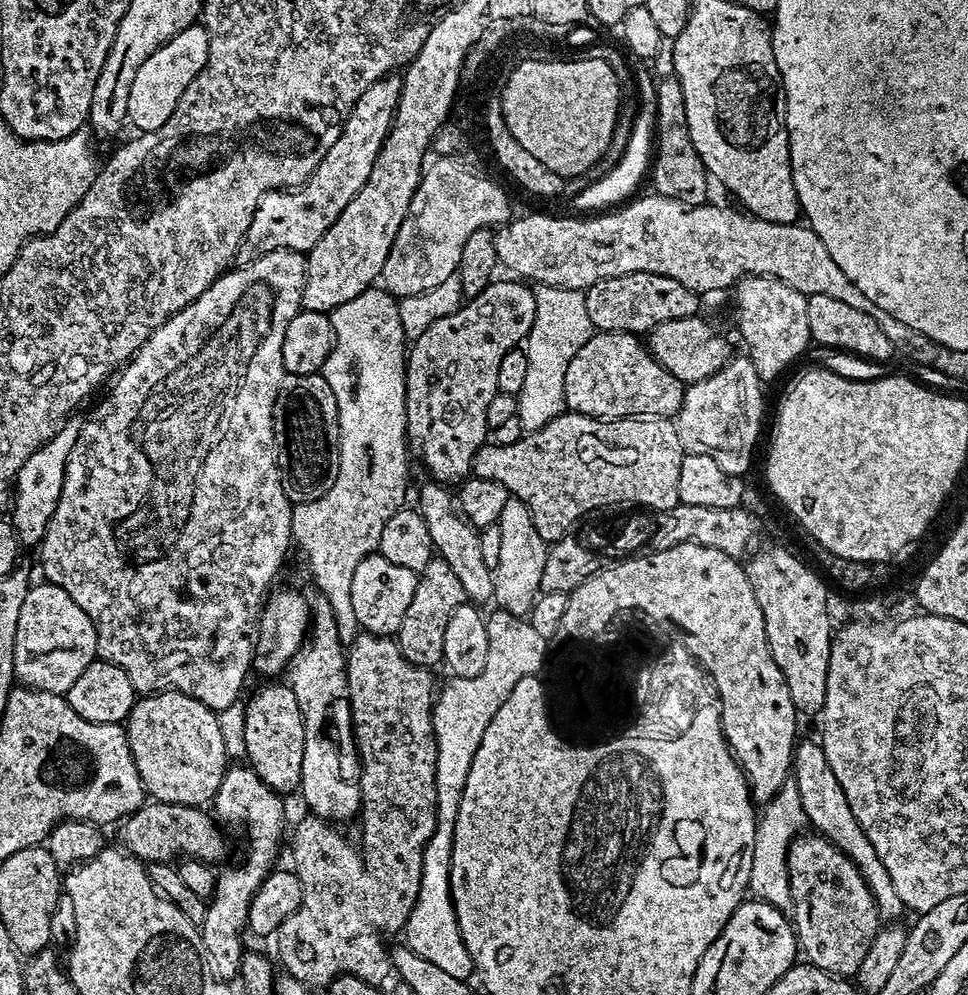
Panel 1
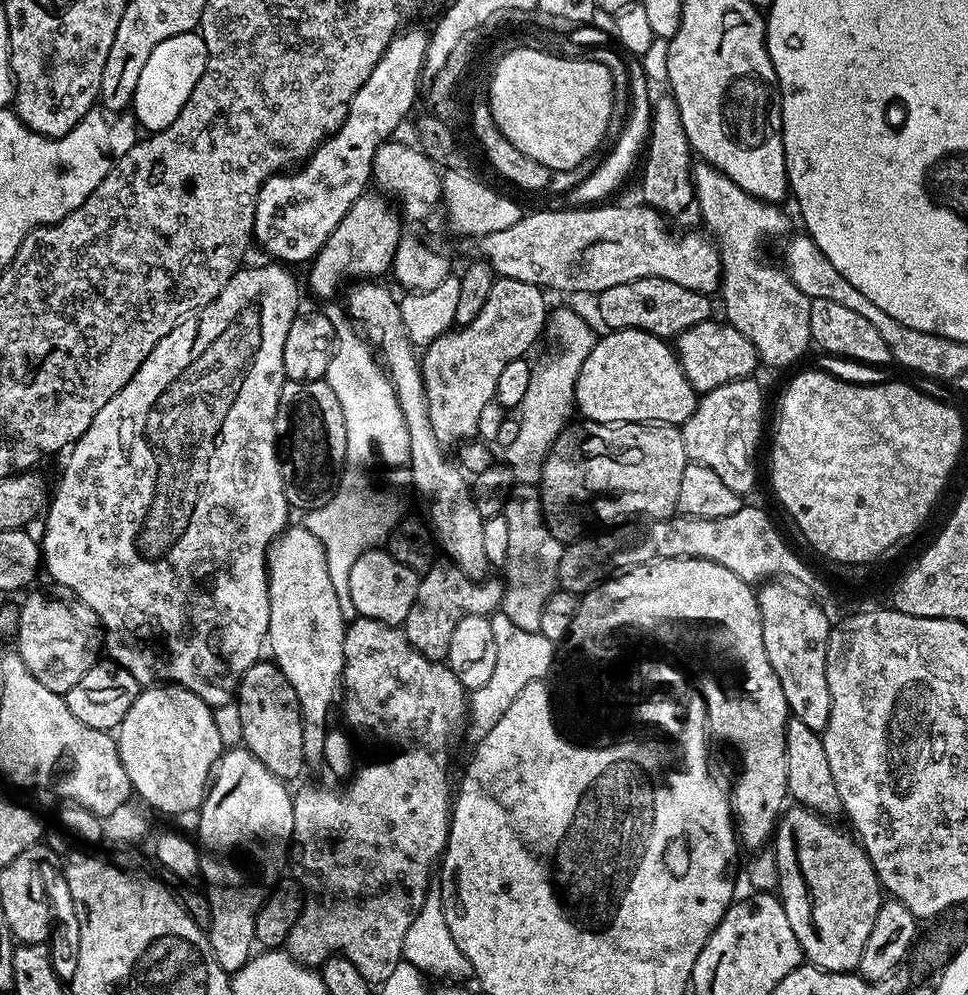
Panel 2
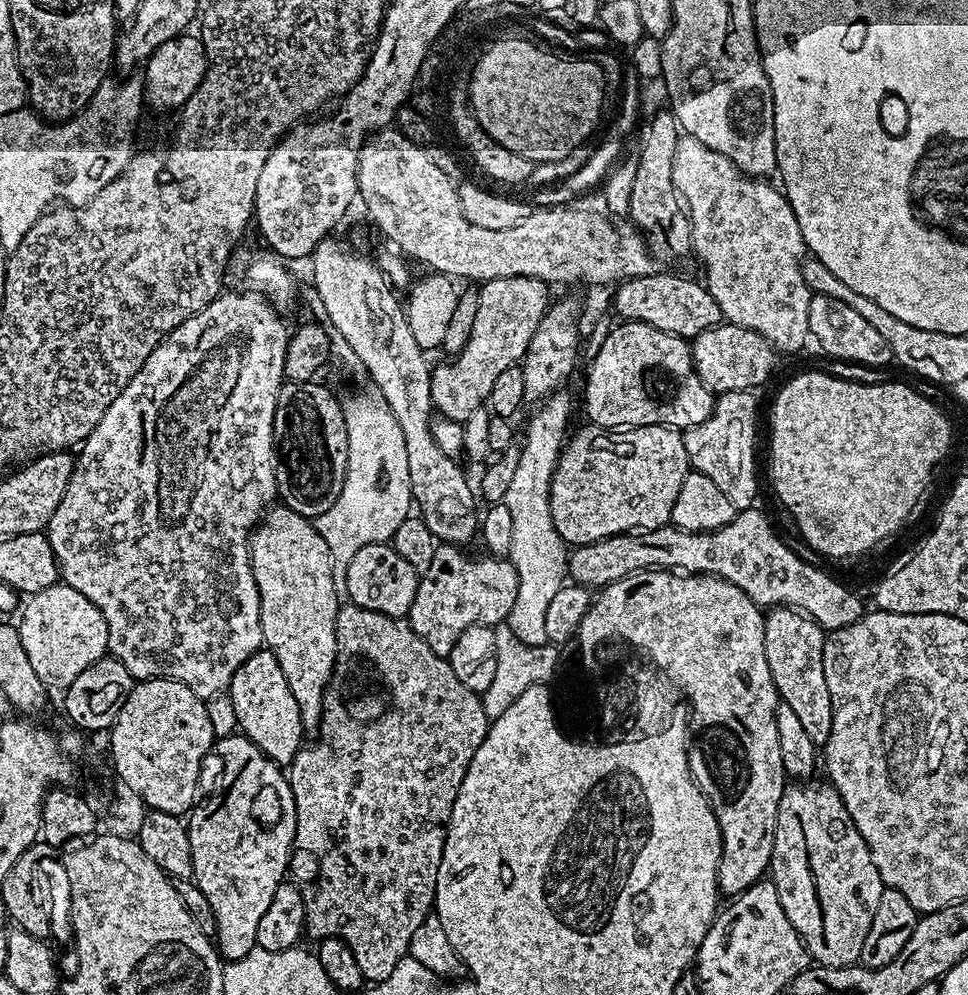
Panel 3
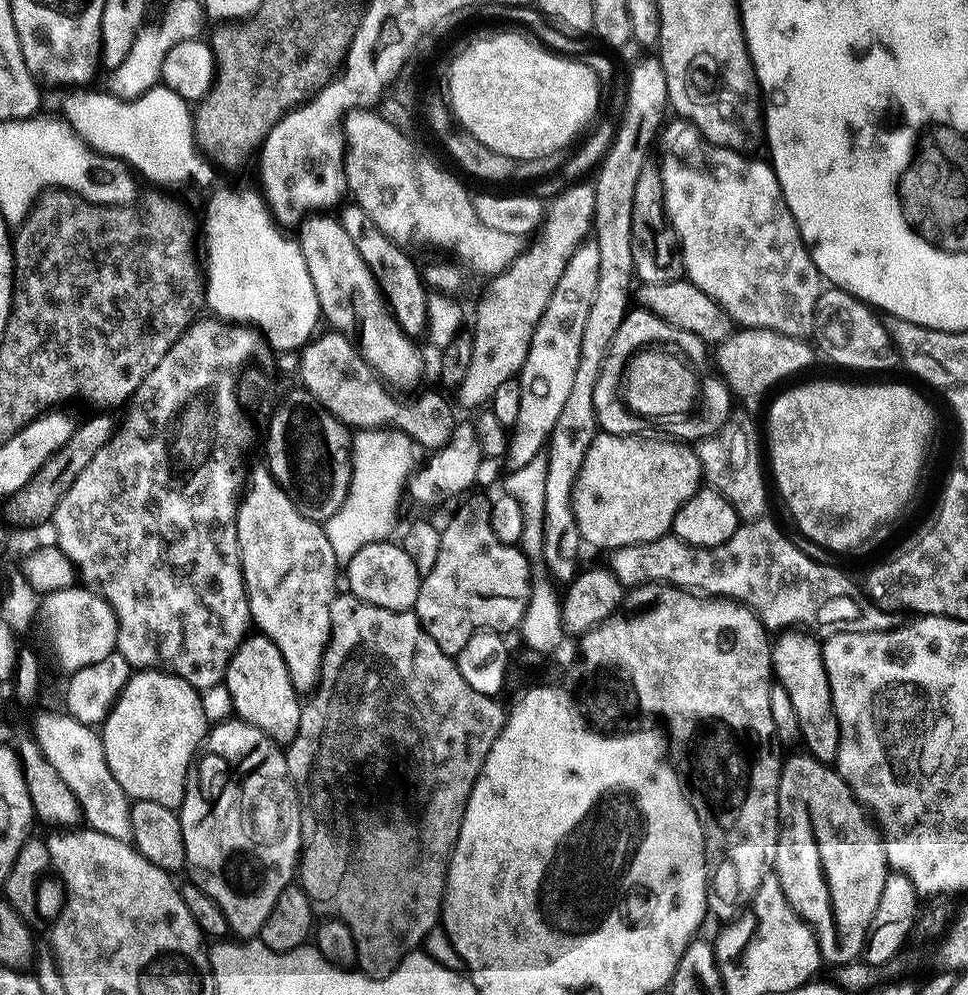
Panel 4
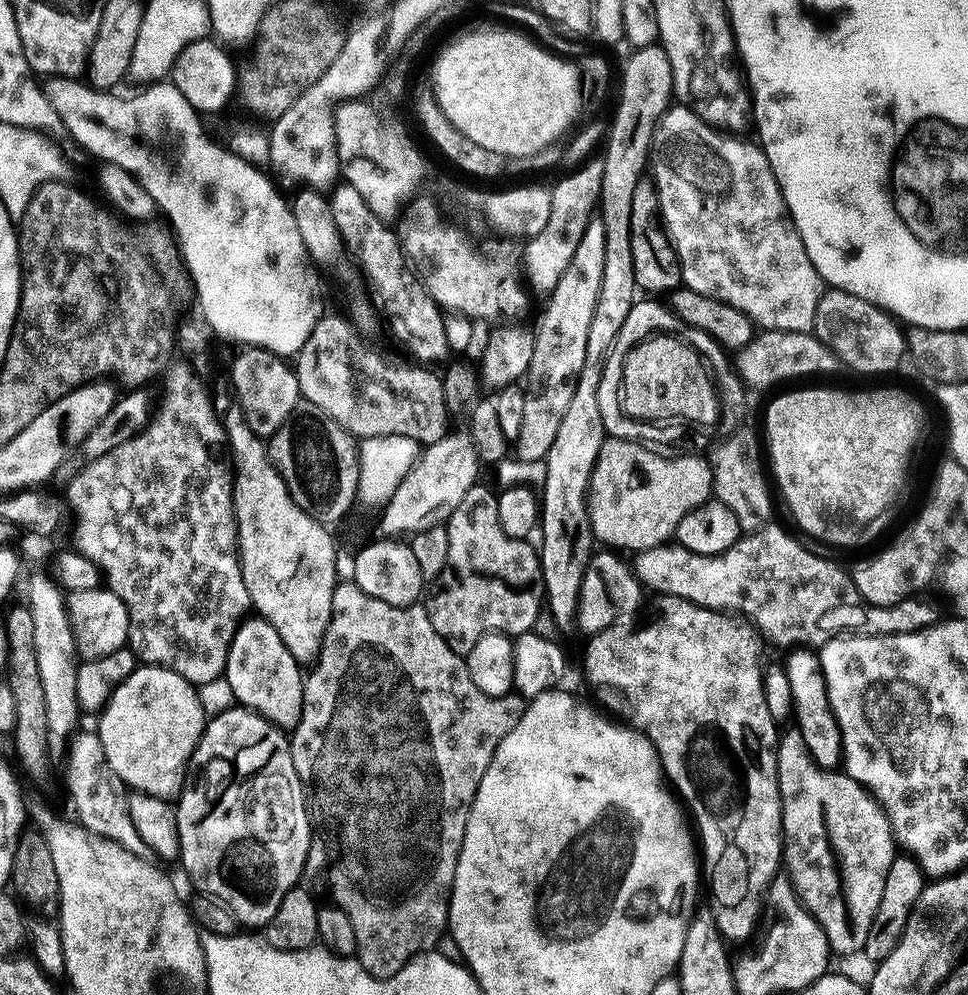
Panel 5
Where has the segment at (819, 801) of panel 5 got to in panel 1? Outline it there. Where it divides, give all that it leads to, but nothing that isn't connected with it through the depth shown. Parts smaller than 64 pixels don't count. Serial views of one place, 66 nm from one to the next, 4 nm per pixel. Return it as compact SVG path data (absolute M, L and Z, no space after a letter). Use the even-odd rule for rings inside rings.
M808 835L797 836L788 851L788 877L792 891L790 920L794 925L798 948L803 955L804 952L808 955L805 956L807 963L826 970L832 976L852 978L855 977L858 966L862 966L862 958L866 958L866 950L870 950L870 942L874 942L876 933L882 927L882 921L874 898L850 857L838 851L823 836Z

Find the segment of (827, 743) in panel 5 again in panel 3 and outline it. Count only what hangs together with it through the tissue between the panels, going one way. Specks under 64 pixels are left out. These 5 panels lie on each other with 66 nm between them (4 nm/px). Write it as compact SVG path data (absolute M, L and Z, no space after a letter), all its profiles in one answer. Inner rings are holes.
M776 606L764 617L764 641L766 662L770 662L770 674L782 703L794 710L802 721L806 734L817 746L828 743L828 735L834 722L834 710L830 698L830 686L826 686L824 669L825 629L811 616L795 609Z

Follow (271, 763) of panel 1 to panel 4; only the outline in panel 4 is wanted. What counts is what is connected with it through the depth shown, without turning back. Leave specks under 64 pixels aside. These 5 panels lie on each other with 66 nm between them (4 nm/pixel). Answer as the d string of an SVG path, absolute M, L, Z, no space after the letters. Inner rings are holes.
M262 634L249 635L232 656L222 682L230 690L232 711L239 719L262 730L276 744L292 743L298 735L302 700L290 682L290 670L286 670L282 650L278 650L270 638Z

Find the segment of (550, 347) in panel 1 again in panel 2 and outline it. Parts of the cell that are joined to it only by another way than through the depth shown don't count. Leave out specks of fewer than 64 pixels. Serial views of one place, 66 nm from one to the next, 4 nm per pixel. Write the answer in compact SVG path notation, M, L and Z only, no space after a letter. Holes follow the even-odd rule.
M553 307L548 317L546 332L547 335L550 334L554 339L560 340L560 349L550 353L540 365L537 363L533 367L530 386L526 389L526 398L522 398L518 409L520 422L518 438L514 438L511 446L513 453L521 452L533 466L543 461L556 437L573 419L578 370L582 370L586 354L590 354L598 339L597 333L592 333L591 326L572 308Z

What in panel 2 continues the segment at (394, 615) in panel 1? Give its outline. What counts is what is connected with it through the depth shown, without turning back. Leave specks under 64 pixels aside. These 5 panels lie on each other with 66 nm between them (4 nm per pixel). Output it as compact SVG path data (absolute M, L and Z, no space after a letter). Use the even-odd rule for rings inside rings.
M379 547L364 552L354 566L350 566L350 602L354 602L357 617L365 616L383 624L403 625L410 606L418 594L420 576L410 566L402 566L391 552Z

